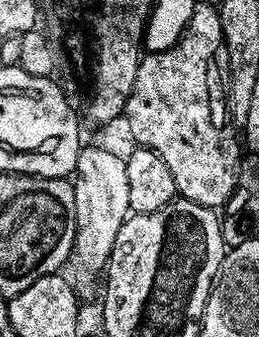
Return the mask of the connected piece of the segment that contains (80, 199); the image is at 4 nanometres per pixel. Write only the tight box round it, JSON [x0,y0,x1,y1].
[71,144,131,274]

